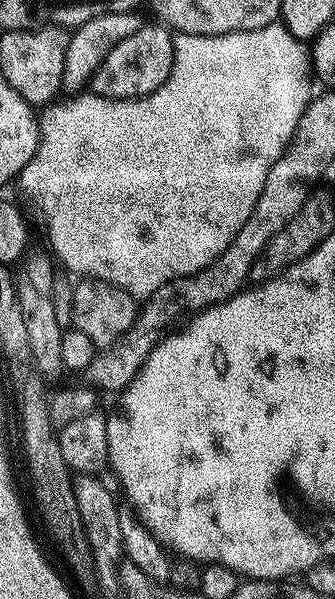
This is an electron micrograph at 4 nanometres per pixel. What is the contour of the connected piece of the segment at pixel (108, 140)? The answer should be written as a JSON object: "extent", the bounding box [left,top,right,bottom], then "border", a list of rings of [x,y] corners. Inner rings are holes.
{"extent":[20,22,312,301],"border":[[[275,22],[260,30],[247,32],[229,32],[219,36],[197,36],[196,34],[177,33],[174,36],[174,61],[168,78],[152,94],[139,96],[136,100],[113,100],[93,94],[78,94],[67,104],[51,103],[41,109],[38,121],[38,149],[33,158],[26,163],[20,177],[20,183],[30,192],[38,192],[42,203],[42,212],[46,215],[46,232],[50,235],[49,247],[70,272],[79,272],[82,278],[93,278],[114,284],[133,296],[135,301],[145,301],[156,289],[168,281],[204,270],[240,234],[240,226],[248,222],[248,214],[256,206],[268,178],[268,170],[282,156],[286,144],[292,138],[304,110],[310,105],[312,91],[312,60],[303,41],[290,33],[286,25]]]}

